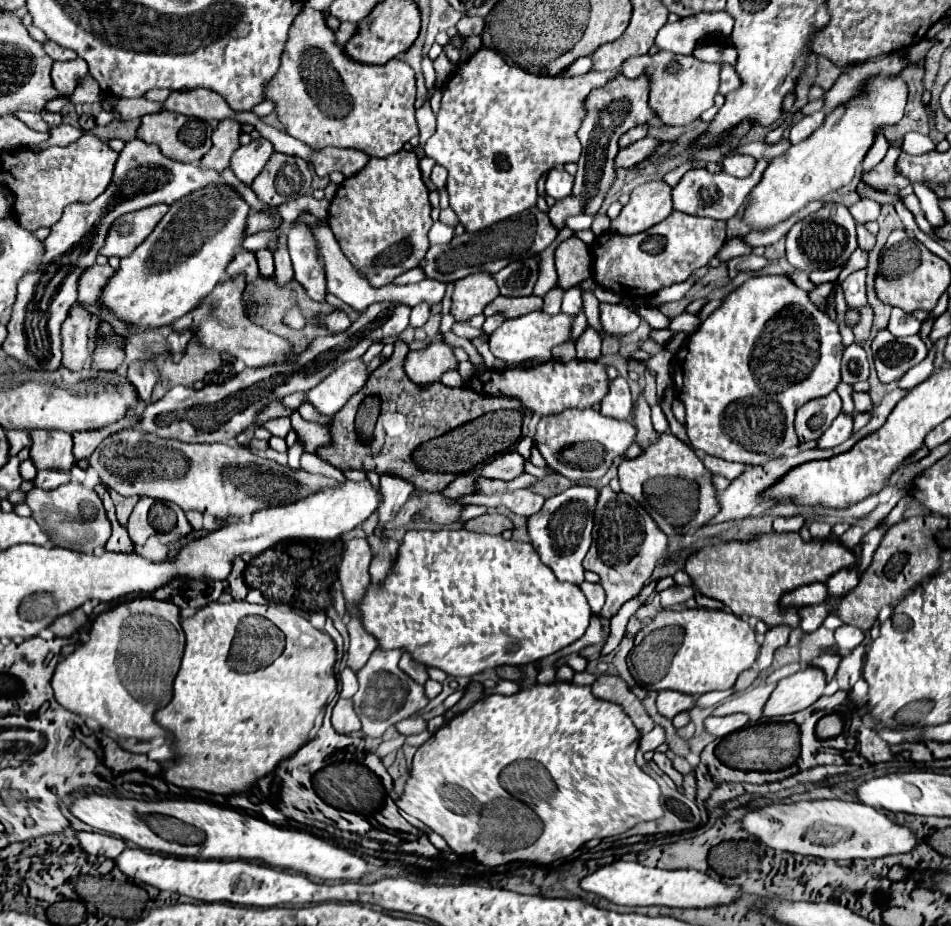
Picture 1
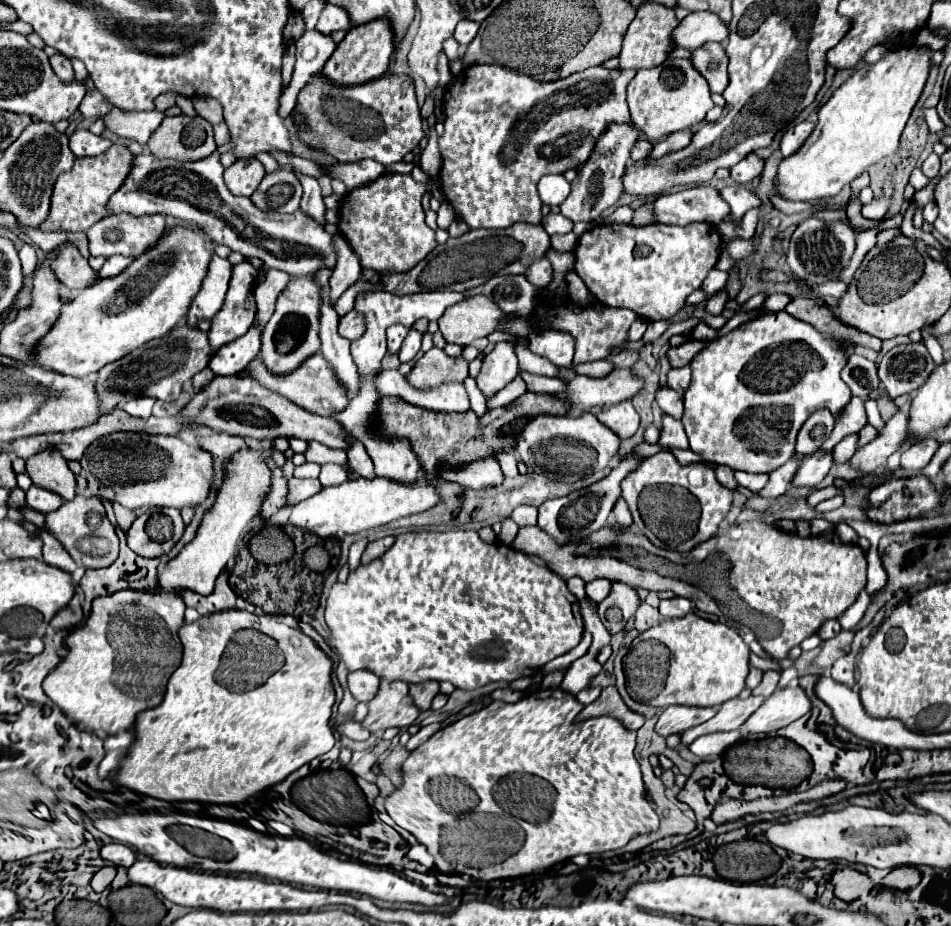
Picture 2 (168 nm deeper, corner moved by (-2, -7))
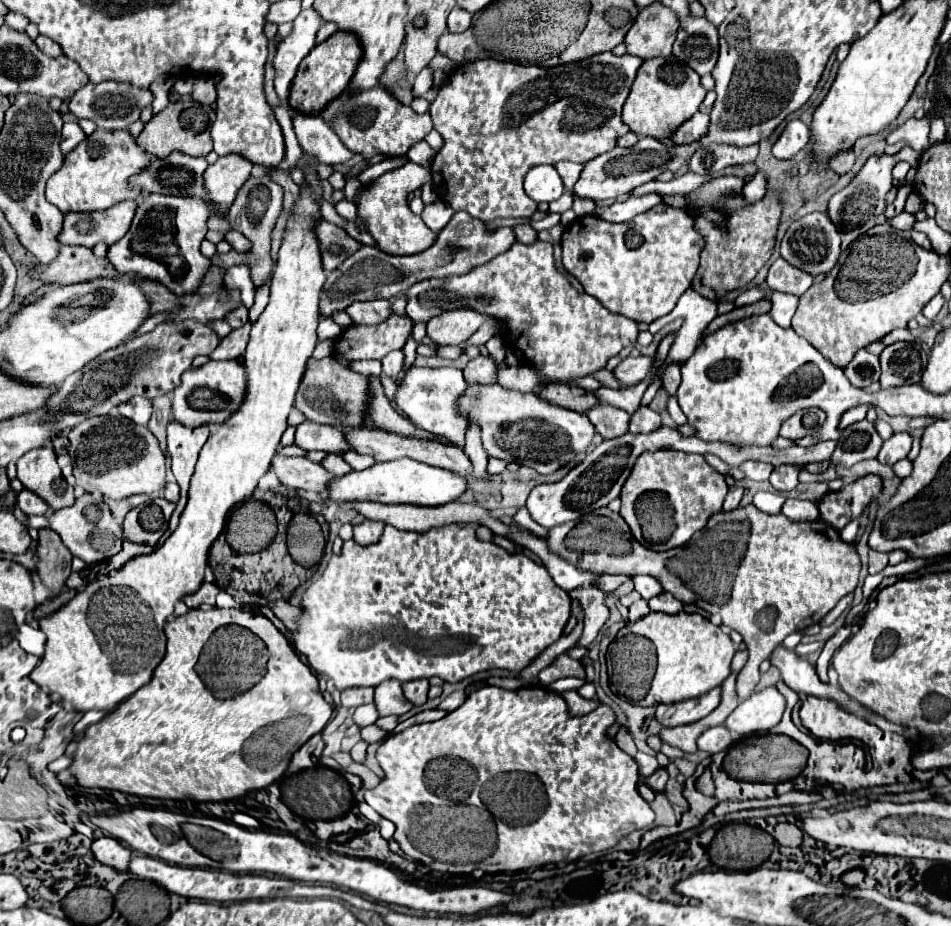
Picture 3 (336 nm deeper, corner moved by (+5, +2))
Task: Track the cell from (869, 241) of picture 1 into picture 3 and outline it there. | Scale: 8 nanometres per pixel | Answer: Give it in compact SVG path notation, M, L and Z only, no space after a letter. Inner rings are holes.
M846 150L846 152L838 152L828 160L828 166L832 170L836 170L836 174L844 174L846 170L850 170L854 164L854 152Z

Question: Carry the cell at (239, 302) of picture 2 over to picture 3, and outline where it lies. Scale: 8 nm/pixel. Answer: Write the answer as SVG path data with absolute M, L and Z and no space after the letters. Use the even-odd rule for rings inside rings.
M238 306L230 316L228 316L228 320L226 320L232 328L240 328L240 326L244 326L246 322L248 322L248 310L244 308L244 306Z

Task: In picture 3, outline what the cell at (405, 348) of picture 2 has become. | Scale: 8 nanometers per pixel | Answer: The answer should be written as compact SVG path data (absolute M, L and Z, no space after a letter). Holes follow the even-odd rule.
M402 350L390 352L382 358L382 372L390 378L396 378L398 372L402 370L402 364L404 364L404 352Z

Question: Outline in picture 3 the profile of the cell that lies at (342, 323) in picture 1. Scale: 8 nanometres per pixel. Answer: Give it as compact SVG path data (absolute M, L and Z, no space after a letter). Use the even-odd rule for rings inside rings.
M368 300L368 302L356 302L346 308L354 324L380 324L386 318L390 318L392 308L390 300Z

